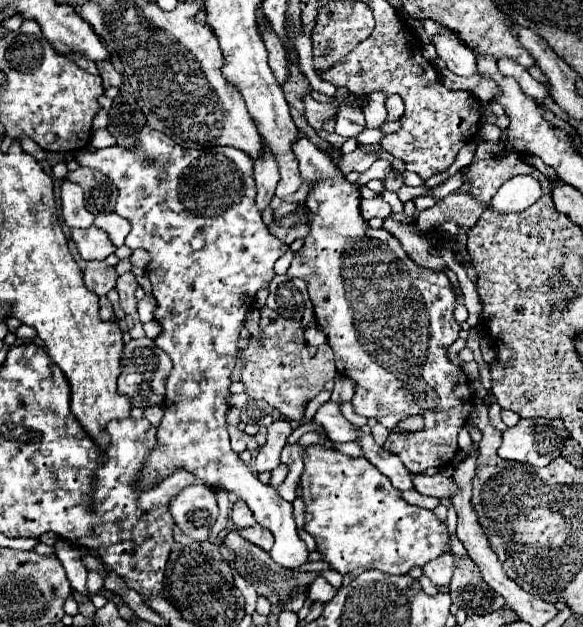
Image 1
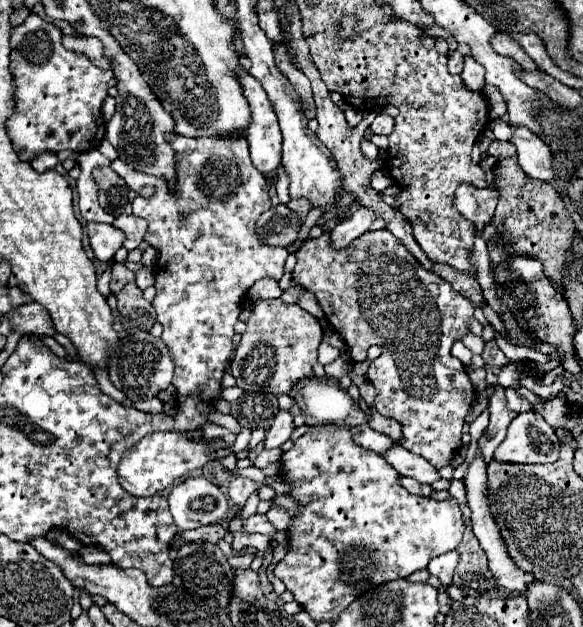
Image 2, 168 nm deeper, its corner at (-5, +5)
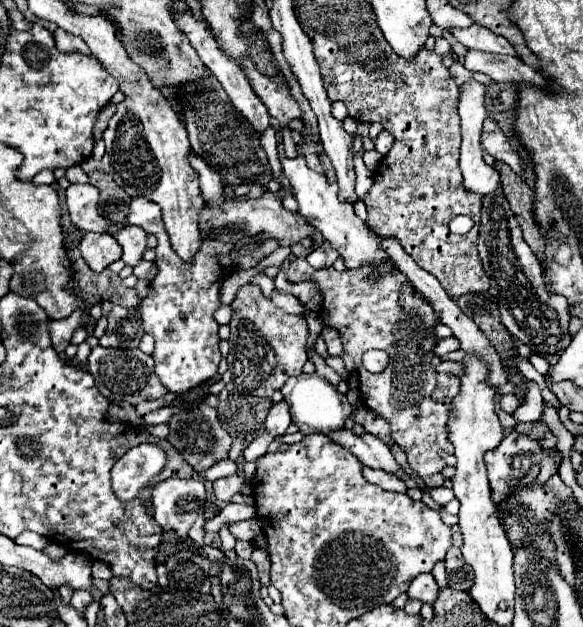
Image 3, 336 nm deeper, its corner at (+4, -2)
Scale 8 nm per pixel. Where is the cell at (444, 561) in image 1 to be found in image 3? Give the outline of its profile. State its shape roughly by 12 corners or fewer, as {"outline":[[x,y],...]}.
{"outline":[[422,573],[406,591],[408,599],[434,603],[440,587],[432,573]]}

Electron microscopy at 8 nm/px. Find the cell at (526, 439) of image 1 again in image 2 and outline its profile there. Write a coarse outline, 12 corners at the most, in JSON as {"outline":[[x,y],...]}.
{"outline":[[541,414],[511,420],[493,458],[549,464],[561,442]]}

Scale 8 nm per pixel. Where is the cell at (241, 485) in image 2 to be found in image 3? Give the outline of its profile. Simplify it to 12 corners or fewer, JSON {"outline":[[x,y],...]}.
{"outline":[[242,475],[214,481],[218,501],[230,501],[248,481]]}

